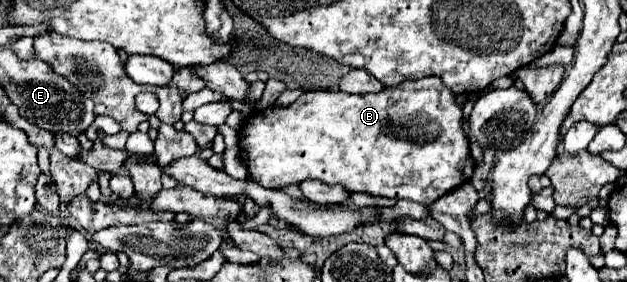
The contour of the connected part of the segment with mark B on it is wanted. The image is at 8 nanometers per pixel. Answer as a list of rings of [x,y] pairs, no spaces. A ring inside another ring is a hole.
[[[423,77],[423,79],[407,81],[407,83],[403,81],[395,87],[385,87],[379,93],[367,93],[367,95],[349,95],[343,91],[339,91],[339,93],[307,91],[289,107],[269,107],[267,111],[255,111],[251,117],[247,117],[241,131],[239,131],[239,153],[241,153],[249,173],[253,175],[253,179],[257,183],[263,183],[263,187],[285,187],[285,185],[301,183],[305,179],[319,179],[319,181],[325,181],[329,185],[339,183],[353,193],[363,191],[363,193],[377,195],[377,197],[411,199],[411,201],[419,201],[423,205],[429,205],[429,203],[437,201],[439,197],[443,197],[445,193],[467,183],[473,175],[473,169],[475,169],[475,161],[469,153],[469,141],[461,129],[461,105],[455,101],[455,95],[451,91],[447,91],[447,87],[443,87],[443,83],[437,77]]]

